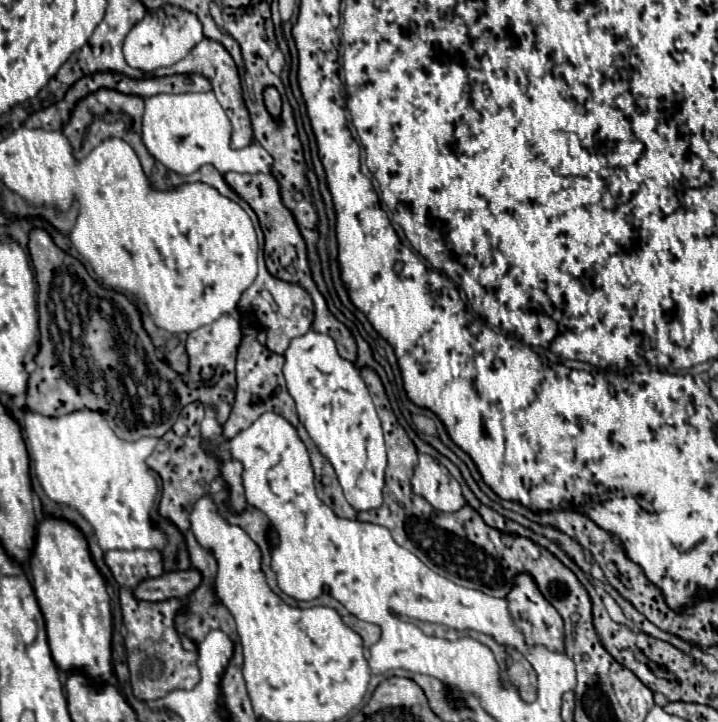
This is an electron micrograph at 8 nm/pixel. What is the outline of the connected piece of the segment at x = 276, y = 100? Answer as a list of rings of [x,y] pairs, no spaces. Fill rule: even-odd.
[[[267,86],[267,88],[263,90],[263,98],[265,98],[265,106],[267,106],[267,110],[271,112],[271,116],[279,118],[279,114],[281,114],[281,96],[279,96],[277,88]]]

